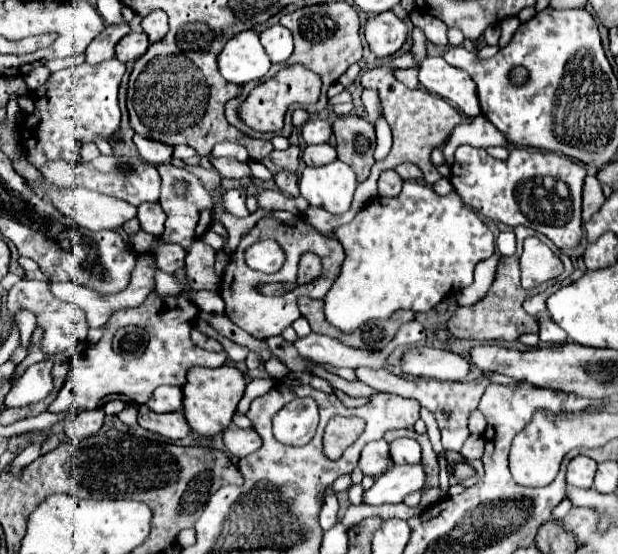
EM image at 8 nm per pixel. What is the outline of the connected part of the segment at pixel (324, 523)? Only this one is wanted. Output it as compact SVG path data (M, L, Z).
M333 491L327 493L325 497L325 505L321 507L321 513L319 513L319 521L321 521L321 527L327 531L331 529L339 519L337 519L337 511L339 511L339 501L337 501L337 495Z

